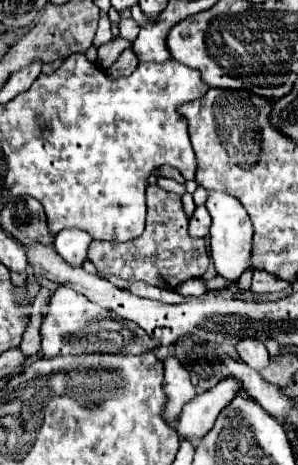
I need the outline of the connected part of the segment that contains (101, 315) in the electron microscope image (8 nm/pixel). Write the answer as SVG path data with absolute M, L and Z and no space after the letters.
M57 287L51 293L51 301L41 325L41 357L57 355L83 355L83 353L125 353L139 355L153 351L153 339L135 323L121 319L113 311L107 311L91 303L85 295Z

